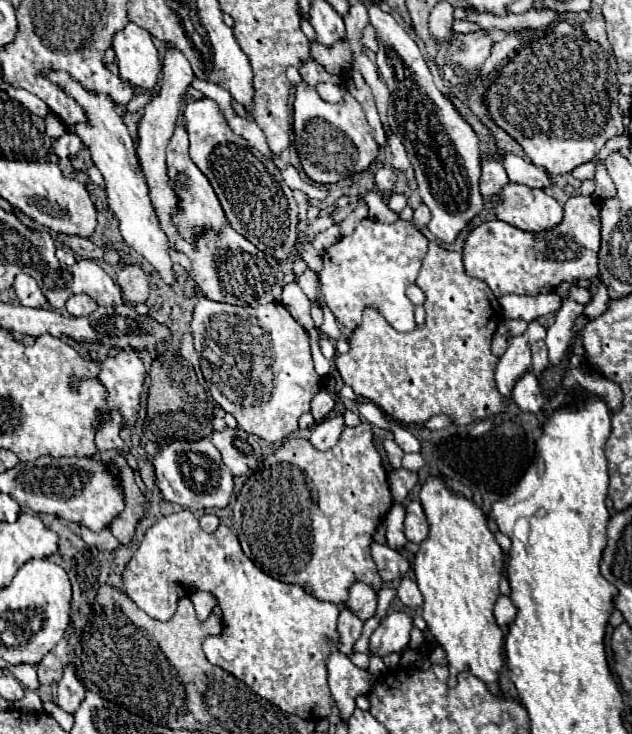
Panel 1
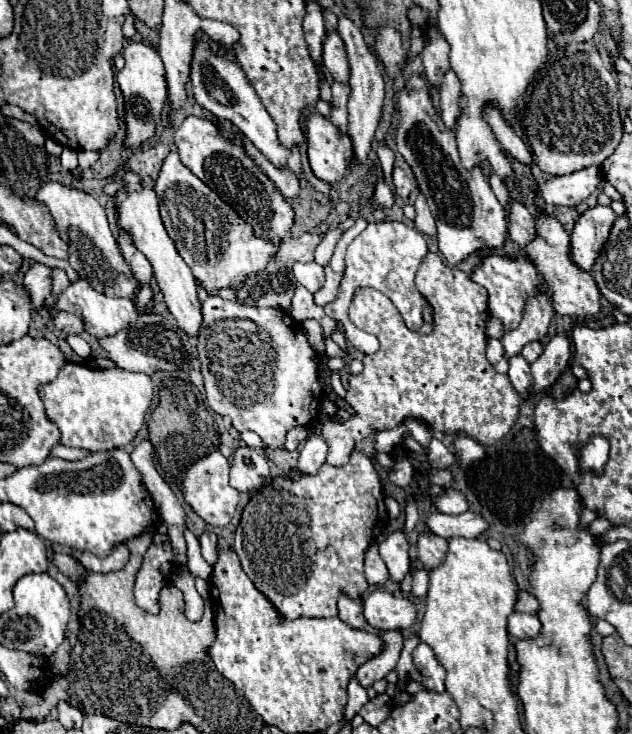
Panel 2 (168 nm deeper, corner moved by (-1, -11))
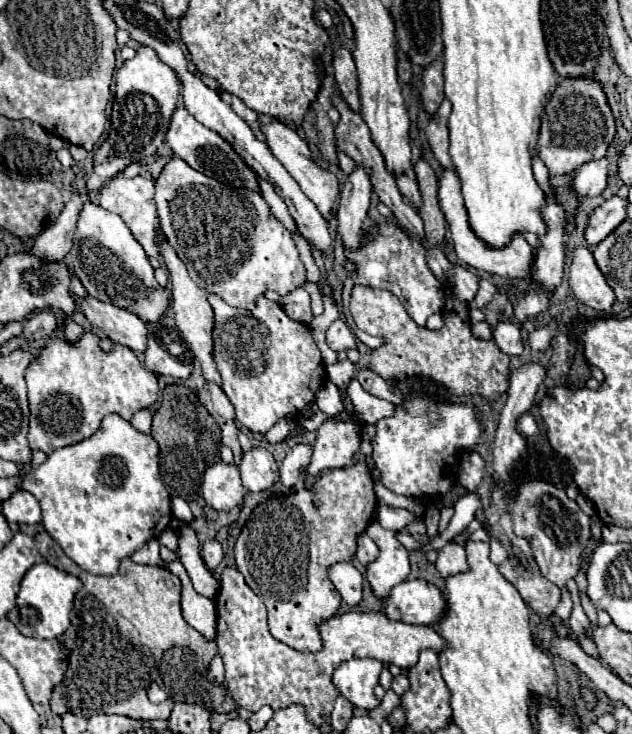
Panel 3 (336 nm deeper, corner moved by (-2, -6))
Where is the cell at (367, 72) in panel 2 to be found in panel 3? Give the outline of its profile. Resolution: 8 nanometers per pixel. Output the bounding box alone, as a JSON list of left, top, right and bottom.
[338,163,372,247]

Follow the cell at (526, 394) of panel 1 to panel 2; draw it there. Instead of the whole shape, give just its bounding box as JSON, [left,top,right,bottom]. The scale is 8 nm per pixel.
[509,354,531,398]

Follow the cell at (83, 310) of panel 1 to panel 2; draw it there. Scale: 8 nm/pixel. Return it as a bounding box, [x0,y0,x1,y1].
[53,312,83,334]

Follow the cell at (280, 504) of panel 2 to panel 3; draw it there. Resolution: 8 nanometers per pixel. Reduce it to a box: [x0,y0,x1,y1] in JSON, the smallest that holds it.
[234,461,378,651]

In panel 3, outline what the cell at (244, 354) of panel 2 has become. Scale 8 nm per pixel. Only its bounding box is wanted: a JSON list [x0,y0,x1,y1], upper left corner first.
[208,295,326,435]

